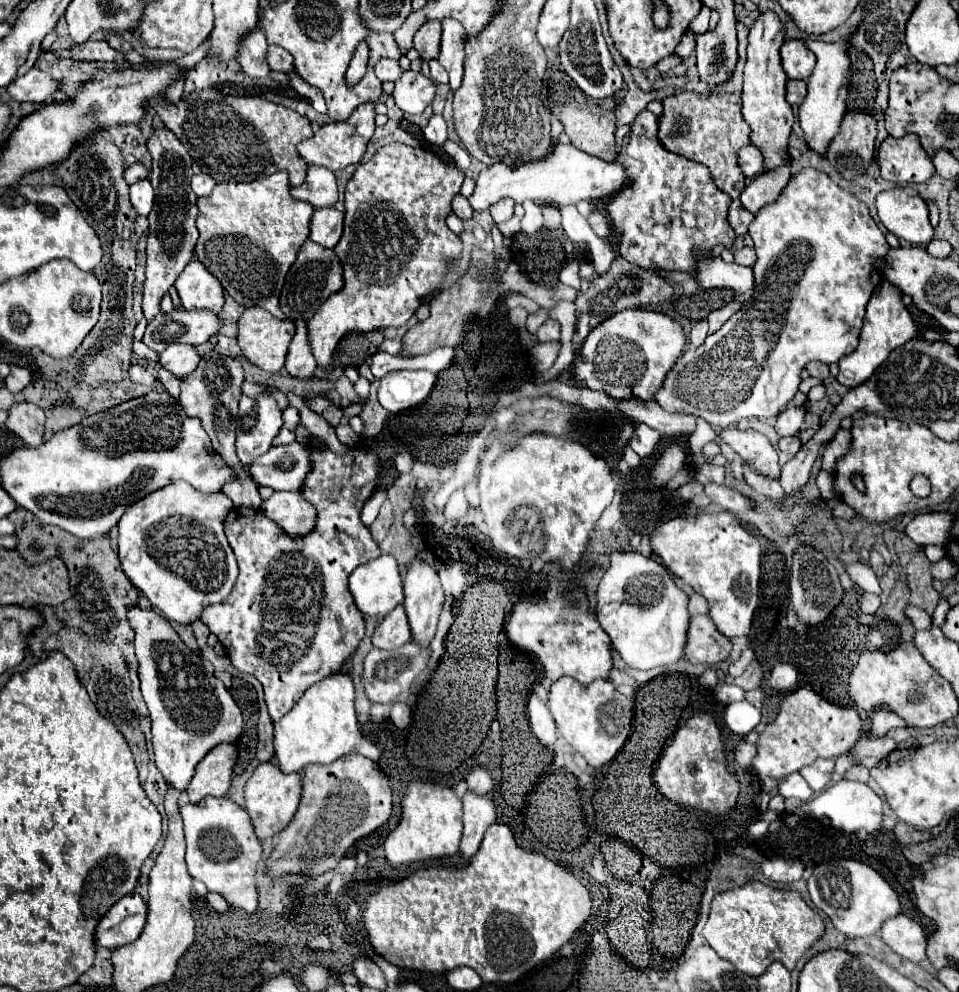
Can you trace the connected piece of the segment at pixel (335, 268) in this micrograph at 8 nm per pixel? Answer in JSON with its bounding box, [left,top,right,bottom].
[280,240,344,320]

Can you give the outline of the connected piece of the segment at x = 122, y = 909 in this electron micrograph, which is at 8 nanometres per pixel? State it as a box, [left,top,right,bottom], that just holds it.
[94,892,146,948]

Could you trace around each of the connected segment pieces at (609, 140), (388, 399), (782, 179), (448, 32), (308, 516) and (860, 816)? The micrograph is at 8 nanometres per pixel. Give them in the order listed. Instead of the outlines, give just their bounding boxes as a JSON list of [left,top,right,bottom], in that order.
[[542,78,618,162],[378,370,436,412],[740,166,791,214],[438,18,464,92],[260,492,316,536],[804,778,884,834]]

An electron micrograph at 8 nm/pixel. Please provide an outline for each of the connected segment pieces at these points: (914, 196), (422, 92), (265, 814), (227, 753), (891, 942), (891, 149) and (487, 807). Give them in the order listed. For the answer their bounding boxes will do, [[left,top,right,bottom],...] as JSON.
[[876,188,934,246],[392,70,436,114],[244,762,302,840],[186,744,238,804],[880,914,926,962],[876,134,934,182],[460,792,496,862]]

